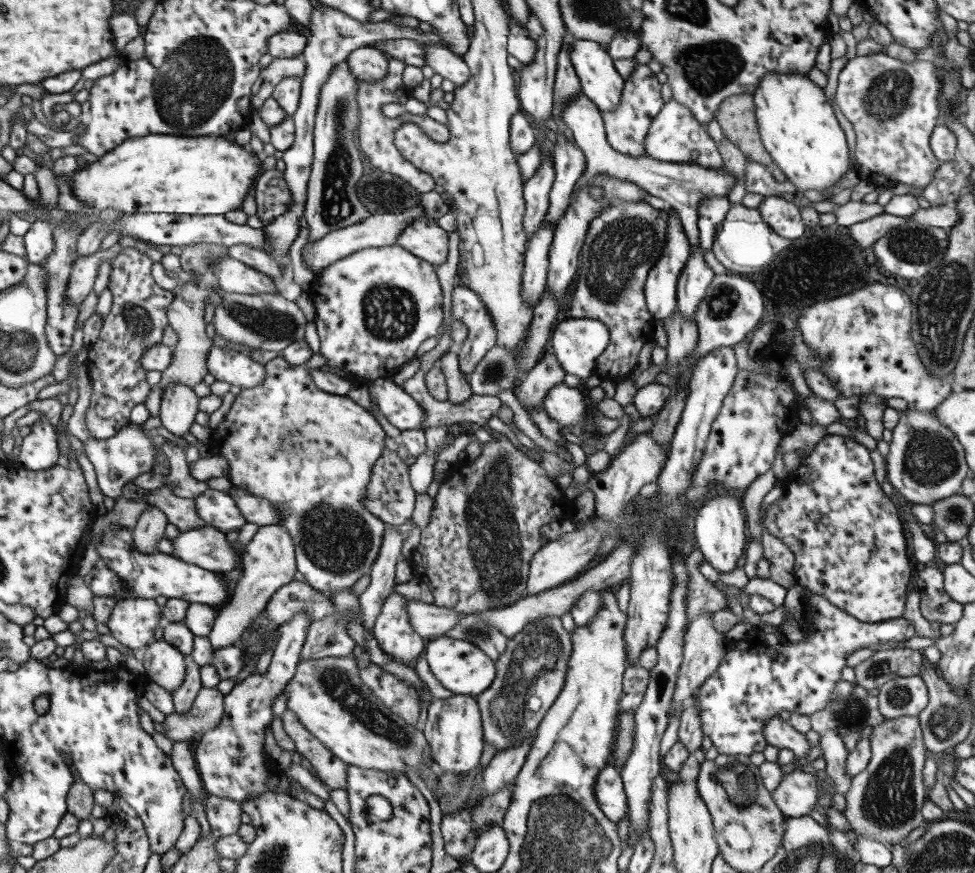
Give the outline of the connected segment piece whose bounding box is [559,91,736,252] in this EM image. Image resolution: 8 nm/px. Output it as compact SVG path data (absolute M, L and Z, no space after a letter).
M579 91L563 109L559 123L571 131L573 142L581 150L585 158L585 168L582 175L576 180L574 190L578 191L594 175L605 173L618 179L636 184L647 194L657 196L669 204L675 211L677 220L690 244L690 252L698 247L698 230L696 229L697 206L706 196L723 196L729 194L736 178L725 169L712 169L697 166L697 164L681 164L673 162L659 162L647 157L626 157L614 152L605 139L601 112Z

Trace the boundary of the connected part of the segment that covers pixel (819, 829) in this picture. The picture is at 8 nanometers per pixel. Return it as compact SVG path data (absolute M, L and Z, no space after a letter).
M809 814L797 818L786 817L782 847L786 852L791 852L807 847L807 844L826 844L829 842L827 831L818 823L815 823Z

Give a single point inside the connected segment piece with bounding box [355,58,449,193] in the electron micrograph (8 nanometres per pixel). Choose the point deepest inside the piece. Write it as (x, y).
(375, 132)

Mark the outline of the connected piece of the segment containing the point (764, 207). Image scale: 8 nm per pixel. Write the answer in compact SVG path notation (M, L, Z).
M766 196L756 208L771 231L781 238L796 239L802 236L805 226L802 224L799 210L780 196Z

